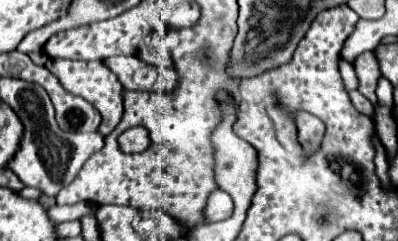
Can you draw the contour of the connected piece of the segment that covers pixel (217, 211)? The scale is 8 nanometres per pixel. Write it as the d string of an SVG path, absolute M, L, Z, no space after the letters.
M214 189L204 207L204 217L207 223L215 223L231 217L233 211L232 197L228 197L228 193L224 193L222 189Z

